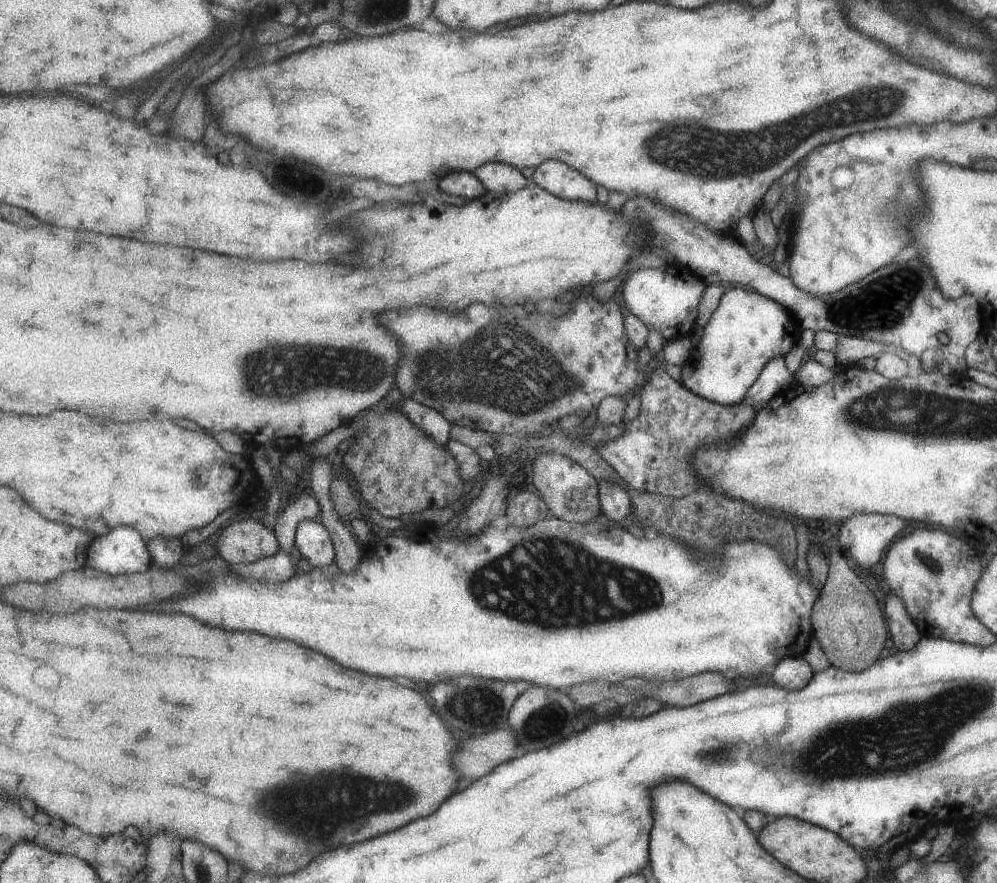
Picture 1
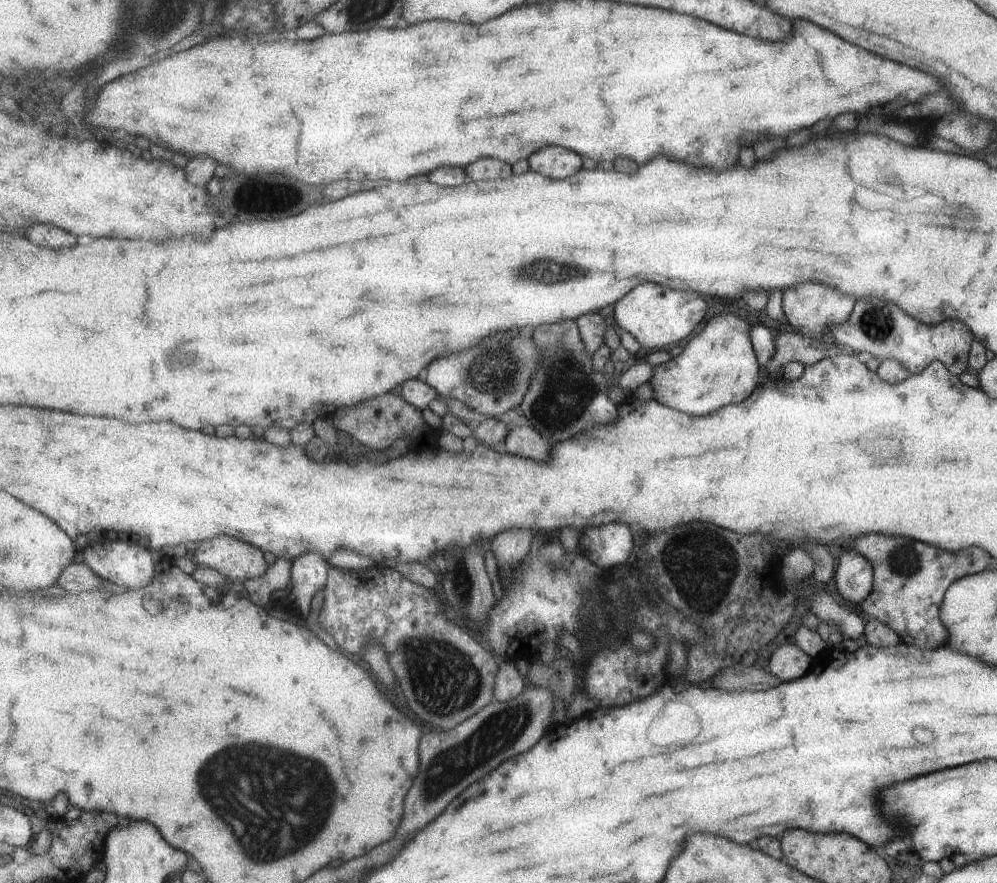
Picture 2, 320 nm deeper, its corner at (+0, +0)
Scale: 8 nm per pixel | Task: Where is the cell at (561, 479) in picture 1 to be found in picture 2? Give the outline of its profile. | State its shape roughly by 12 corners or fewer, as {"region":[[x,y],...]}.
{"region":[[531,426],[513,427],[504,442],[523,458],[549,458],[553,443]]}

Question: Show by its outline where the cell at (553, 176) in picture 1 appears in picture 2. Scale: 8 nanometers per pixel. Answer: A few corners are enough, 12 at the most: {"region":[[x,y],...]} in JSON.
{"region":[[561,146],[537,150],[529,162],[549,178],[583,168],[577,152]]}

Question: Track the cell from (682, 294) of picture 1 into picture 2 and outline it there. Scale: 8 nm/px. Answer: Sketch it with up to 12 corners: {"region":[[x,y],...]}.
{"region":[[642,282],[612,318],[662,348],[705,318],[703,296]]}

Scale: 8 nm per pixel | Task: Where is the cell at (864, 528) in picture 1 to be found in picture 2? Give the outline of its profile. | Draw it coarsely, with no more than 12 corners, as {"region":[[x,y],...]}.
{"region":[[841,551],[833,576],[837,592],[860,603],[872,590],[872,566]]}

